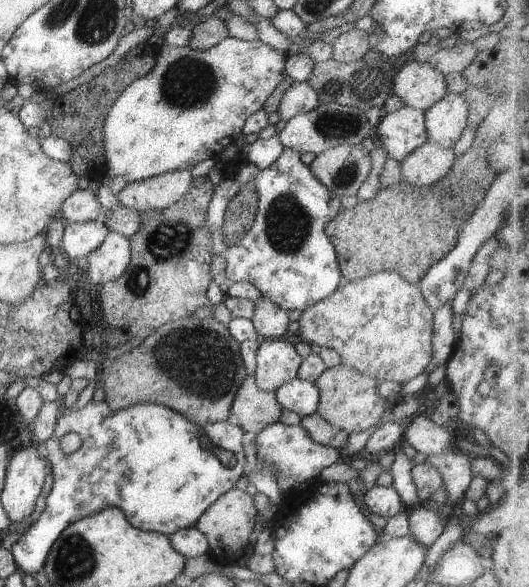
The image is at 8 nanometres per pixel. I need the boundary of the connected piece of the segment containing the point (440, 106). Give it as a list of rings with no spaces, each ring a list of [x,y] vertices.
[[[446,94],[424,112],[427,140],[442,148],[452,148],[466,126],[467,114],[462,95]]]

